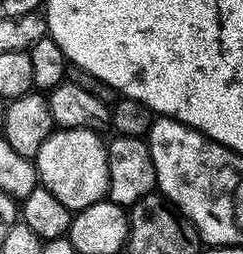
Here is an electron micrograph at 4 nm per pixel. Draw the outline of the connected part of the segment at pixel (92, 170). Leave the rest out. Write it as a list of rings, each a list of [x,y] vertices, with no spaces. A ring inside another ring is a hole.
[[[82,127],[54,130],[47,141],[43,141],[43,149],[39,149],[35,160],[40,186],[55,193],[55,197],[74,213],[102,202],[109,193],[106,146],[106,140],[96,131]]]

